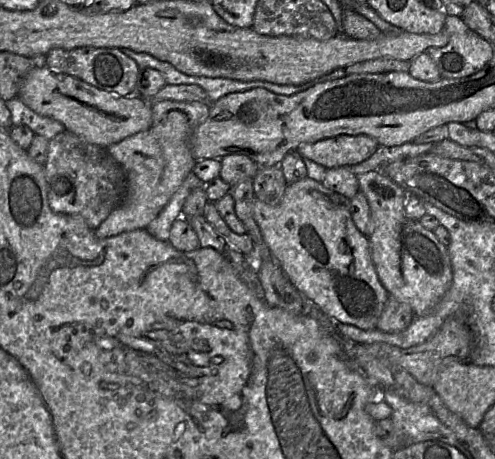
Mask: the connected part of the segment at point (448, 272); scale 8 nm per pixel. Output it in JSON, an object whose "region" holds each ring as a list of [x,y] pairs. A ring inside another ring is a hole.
{"region":[[[381,169],[357,176],[360,191],[366,196],[370,207],[368,238],[372,261],[379,280],[390,296],[409,305],[415,316],[423,316],[432,312],[452,284],[453,270],[447,246],[438,240],[433,231],[426,229],[419,220],[413,219],[407,214],[405,203],[408,194]]]}

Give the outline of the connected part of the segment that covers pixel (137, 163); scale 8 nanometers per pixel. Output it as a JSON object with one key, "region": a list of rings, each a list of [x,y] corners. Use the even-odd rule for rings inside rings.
{"region":[[[162,100],[151,103],[151,111],[152,124],[148,130],[138,132],[106,148],[107,152],[124,170],[126,193],[123,202],[94,230],[98,238],[106,238],[136,229],[145,229],[165,208],[197,162],[191,153],[190,136],[194,129],[208,117],[210,106],[201,102]]]}

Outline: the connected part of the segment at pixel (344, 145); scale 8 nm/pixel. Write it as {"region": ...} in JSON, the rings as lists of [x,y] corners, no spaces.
{"region":[[[340,135],[300,144],[294,152],[329,169],[357,165],[371,157],[379,146],[368,135]]]}

